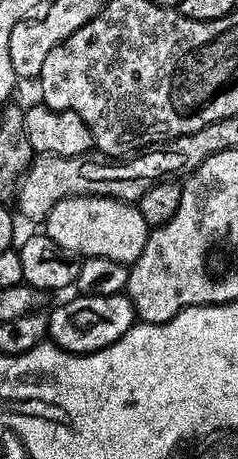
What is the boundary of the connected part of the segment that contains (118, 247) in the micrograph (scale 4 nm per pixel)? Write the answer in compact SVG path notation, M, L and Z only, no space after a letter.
M77 196L59 202L43 225L43 232L59 242L63 250L76 252L78 257L107 258L126 266L137 263L151 235L149 223L136 203L125 203L107 196Z

